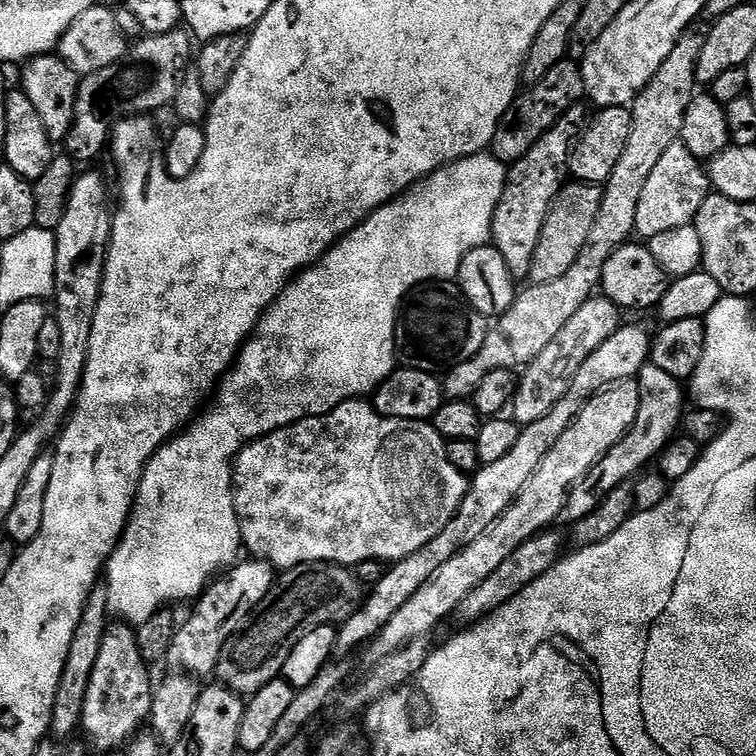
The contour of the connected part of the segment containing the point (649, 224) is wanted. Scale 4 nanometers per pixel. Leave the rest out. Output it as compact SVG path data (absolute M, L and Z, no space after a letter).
M677 142L666 146L662 158L658 158L658 166L654 166L650 178L646 178L646 186L642 186L642 198L638 198L635 235L651 238L666 230L678 230L678 226L693 223L708 195L710 181L705 165L694 154L690 154L684 144Z

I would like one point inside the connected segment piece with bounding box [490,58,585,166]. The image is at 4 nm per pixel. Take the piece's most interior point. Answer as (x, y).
(533, 112)

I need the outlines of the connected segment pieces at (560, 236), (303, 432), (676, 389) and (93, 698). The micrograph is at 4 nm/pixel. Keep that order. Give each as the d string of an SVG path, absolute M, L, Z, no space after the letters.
M579 182L565 183L556 196L556 201L548 209L548 217L542 226L542 234L538 238L538 246L534 246L534 258L530 262L527 279L532 284L554 282L554 278L562 278L570 266L574 266L574 258L582 254L582 246L586 246L586 238L590 238L590 229L598 218L603 191L594 184Z
M367 399L343 400L334 410L324 416L307 416L297 424L265 432L262 438L252 440L241 448L232 462L232 497L236 507L236 521L240 527L240 538L243 547L248 548L247 555L257 560L264 560L276 570L297 568L299 564L343 564L355 566L367 560L395 562L422 550L426 542L438 538L446 530L446 522L454 518L462 498L468 493L469 477L463 472L454 470L444 457L442 441L430 426L418 427L417 421L386 418L376 413Z
M656 372L648 376L644 374L639 377L640 405L638 406L638 418L634 418L634 426L617 442L606 455L594 465L591 470L577 482L568 494L566 506L562 506L562 514L559 523L571 526L586 518L610 490L614 490L622 482L632 480L645 466L657 459L663 452L669 440L677 435L685 415L684 400L686 404L686 392L682 389L681 381L673 376L667 376L664 372Z
M109 623L102 648L98 650L98 660L94 662L94 672L90 674L90 684L86 686L86 702L80 719L82 732L100 752L123 749L137 735L136 727L144 724L151 714L154 684L148 681L149 669L138 652L136 631L130 624Z

